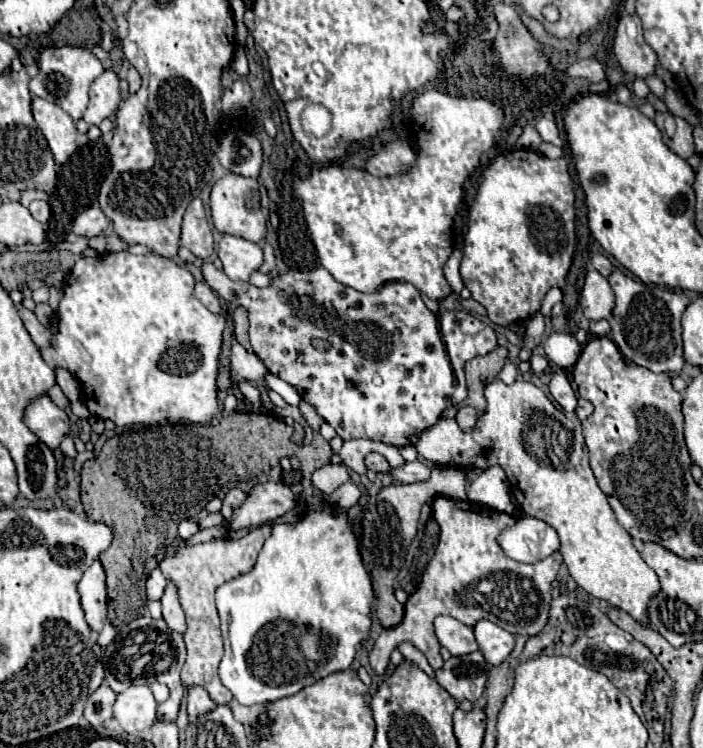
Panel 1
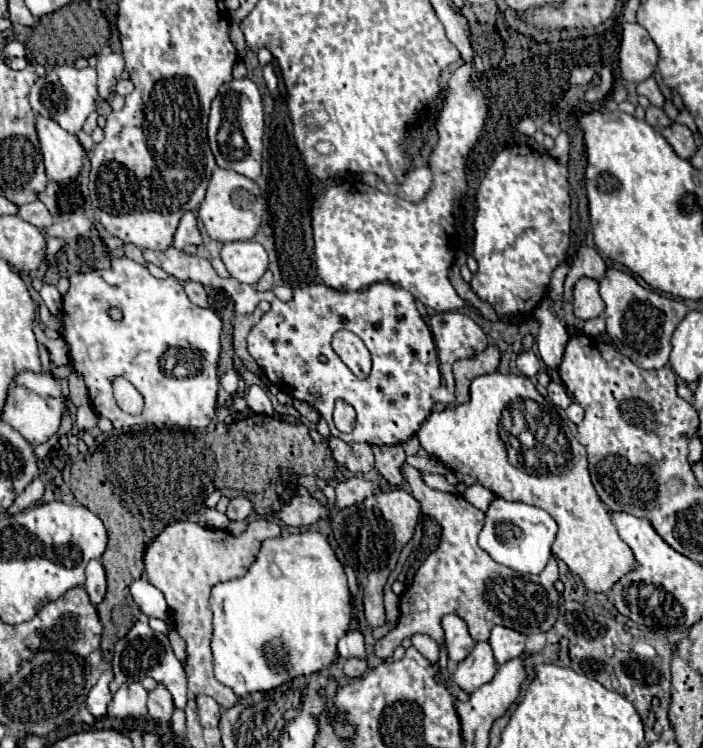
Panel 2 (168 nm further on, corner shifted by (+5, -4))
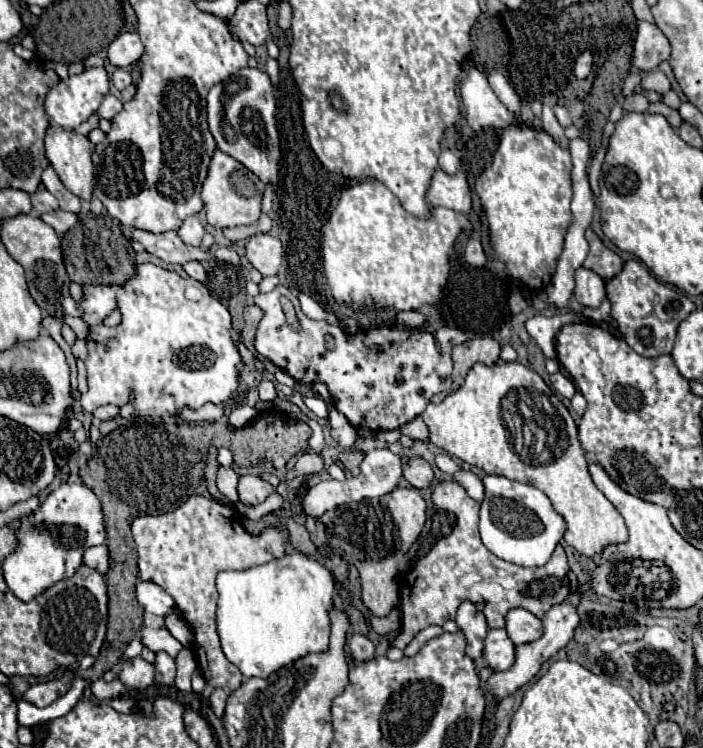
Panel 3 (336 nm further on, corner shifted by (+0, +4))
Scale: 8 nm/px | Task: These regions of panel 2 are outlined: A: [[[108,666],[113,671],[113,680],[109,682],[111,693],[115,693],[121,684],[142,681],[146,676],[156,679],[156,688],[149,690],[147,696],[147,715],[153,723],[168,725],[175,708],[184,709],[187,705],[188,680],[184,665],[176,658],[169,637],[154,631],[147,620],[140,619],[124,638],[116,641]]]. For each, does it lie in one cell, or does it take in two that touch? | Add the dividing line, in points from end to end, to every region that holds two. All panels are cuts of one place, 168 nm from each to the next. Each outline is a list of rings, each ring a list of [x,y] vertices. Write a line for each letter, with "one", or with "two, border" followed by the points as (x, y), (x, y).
A: two, border (157, 683), (161, 683), (169, 691), (175, 707)

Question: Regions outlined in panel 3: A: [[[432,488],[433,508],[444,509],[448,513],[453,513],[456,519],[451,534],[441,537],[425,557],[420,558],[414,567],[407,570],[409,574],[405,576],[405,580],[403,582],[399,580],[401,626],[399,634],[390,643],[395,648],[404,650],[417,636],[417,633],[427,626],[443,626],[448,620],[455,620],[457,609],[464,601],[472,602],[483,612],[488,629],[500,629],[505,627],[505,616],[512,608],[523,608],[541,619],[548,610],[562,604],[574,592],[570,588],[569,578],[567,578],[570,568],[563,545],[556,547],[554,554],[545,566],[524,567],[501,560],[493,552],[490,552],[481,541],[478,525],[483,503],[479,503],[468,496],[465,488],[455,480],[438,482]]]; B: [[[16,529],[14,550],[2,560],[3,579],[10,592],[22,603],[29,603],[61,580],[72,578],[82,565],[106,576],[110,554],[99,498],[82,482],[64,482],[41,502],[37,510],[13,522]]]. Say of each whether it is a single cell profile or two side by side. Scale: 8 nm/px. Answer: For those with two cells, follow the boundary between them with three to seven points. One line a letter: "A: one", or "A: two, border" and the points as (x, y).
A: one
B: two, border (105, 545), (99, 544), (88, 547), (82, 556), (84, 564)

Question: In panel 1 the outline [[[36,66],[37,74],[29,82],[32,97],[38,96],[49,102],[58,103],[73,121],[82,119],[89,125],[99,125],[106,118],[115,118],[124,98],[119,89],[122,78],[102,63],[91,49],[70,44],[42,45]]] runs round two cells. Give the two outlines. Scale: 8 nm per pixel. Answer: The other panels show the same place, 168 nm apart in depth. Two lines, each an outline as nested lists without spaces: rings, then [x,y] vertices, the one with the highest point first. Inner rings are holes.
[[[70,44],[42,45],[39,49],[36,66],[38,66],[37,74],[29,82],[32,97],[38,96],[49,102],[58,103],[73,121],[82,119],[88,106],[90,86],[107,68],[106,64],[102,63],[91,49]]]
[[[107,67],[105,72],[92,82],[88,93],[88,106],[82,120],[89,125],[99,125],[106,118],[115,118],[124,98],[119,89],[121,80],[120,74]]]

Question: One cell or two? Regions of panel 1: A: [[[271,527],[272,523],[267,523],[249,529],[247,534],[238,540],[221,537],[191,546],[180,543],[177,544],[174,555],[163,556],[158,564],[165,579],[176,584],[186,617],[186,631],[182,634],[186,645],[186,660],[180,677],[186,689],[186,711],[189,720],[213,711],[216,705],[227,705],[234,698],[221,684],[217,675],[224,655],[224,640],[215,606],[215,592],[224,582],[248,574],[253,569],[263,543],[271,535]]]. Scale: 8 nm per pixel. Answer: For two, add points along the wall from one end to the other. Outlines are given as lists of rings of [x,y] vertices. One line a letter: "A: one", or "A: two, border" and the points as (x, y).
A: two, border (185, 688), (188, 685), (200, 685), (208, 693), (208, 696), (215, 705)

